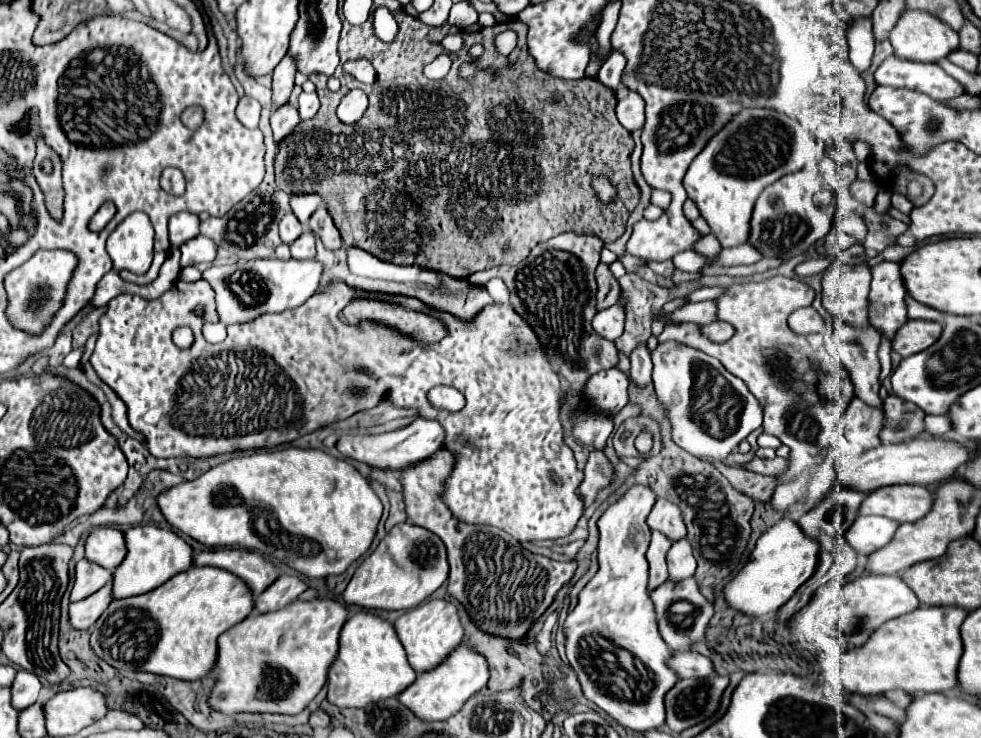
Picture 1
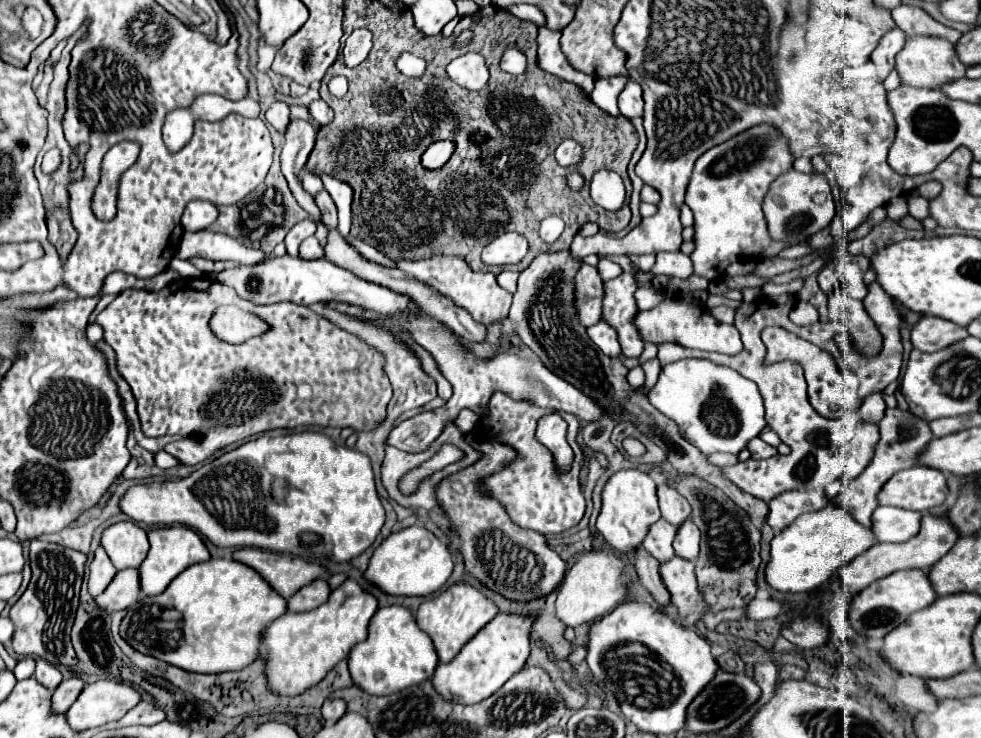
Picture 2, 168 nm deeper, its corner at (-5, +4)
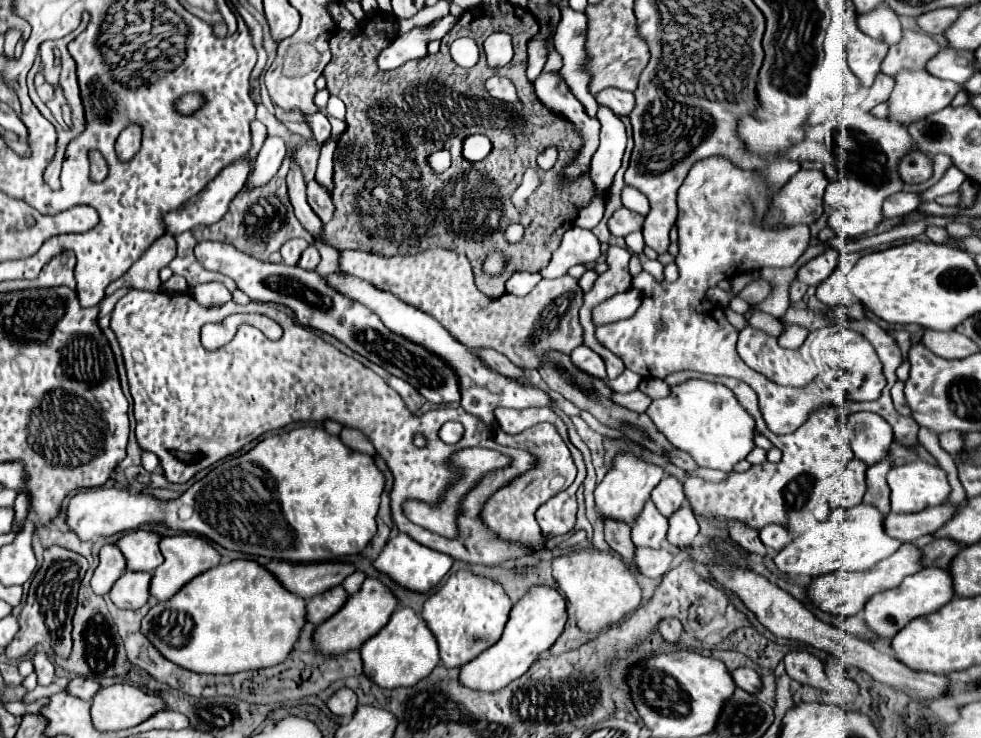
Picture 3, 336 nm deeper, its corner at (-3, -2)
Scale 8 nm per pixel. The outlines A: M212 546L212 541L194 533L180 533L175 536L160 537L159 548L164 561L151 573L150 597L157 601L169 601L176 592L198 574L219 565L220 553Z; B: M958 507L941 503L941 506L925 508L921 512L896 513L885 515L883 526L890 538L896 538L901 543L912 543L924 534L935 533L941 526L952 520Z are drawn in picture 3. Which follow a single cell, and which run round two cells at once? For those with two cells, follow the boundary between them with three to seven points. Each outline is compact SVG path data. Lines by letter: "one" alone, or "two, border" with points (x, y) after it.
A: one
B: one

